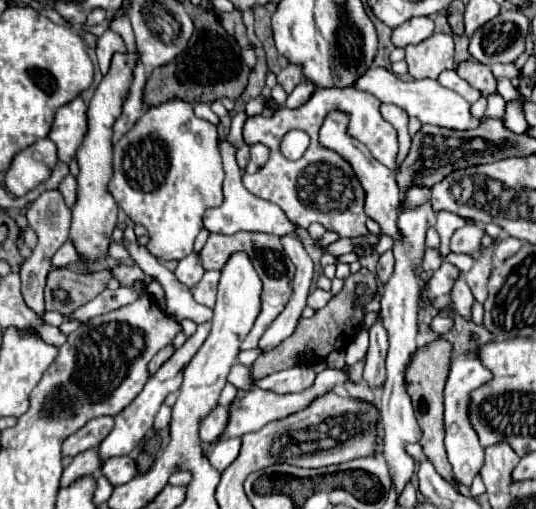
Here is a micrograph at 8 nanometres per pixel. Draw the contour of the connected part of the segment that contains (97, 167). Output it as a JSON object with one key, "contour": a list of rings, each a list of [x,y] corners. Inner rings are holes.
{"contour":[[[125,53],[125,55],[115,55],[111,61],[111,69],[109,73],[103,77],[99,89],[95,91],[91,103],[89,103],[89,131],[85,135],[83,147],[79,149],[77,161],[81,167],[81,173],[77,177],[79,181],[79,193],[77,193],[77,203],[73,207],[73,223],[71,223],[71,231],[69,237],[75,243],[77,251],[83,255],[83,261],[97,261],[101,257],[105,257],[107,245],[109,245],[109,237],[113,227],[117,225],[117,203],[111,197],[111,193],[107,191],[107,183],[111,179],[111,135],[113,135],[113,123],[115,119],[121,115],[121,103],[123,97],[127,95],[129,83],[131,83],[131,71],[135,65],[137,55]]]}

